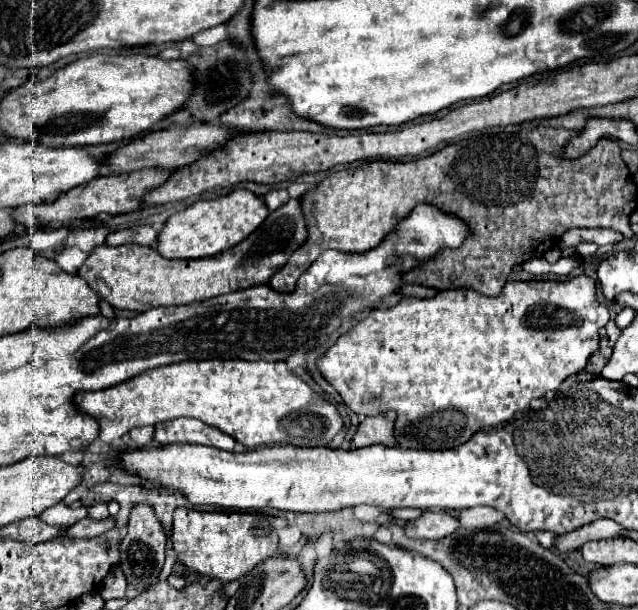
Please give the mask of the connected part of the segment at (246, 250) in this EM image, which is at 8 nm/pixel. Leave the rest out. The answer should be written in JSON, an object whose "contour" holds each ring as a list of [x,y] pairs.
{"contour":[[[289,200],[285,206],[271,212],[265,222],[241,244],[211,258],[167,260],[161,258],[153,248],[137,244],[117,248],[101,244],[87,256],[77,274],[87,280],[87,284],[103,300],[119,310],[145,312],[157,306],[185,306],[209,300],[211,296],[245,290],[261,282],[267,284],[269,278],[287,264],[291,254],[301,246],[301,242],[305,242],[305,238],[307,234],[299,200]]]}

